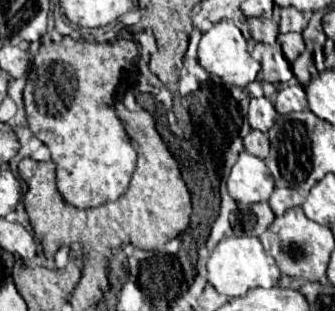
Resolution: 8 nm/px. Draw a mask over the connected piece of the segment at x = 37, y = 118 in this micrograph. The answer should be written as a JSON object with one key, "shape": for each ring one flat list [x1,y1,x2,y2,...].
{"shape":[[63,36,61,42,41,44,33,70,37,78,27,84,23,94,25,114,29,130,51,150,51,160,57,164,57,190,63,200,75,208,93,208,109,200,117,200,129,188,131,176,135,172,137,152,113,110,113,92,119,84,123,68,127,68,137,56,137,44,133,40,115,40,115,42,81,42,69,36]]}

